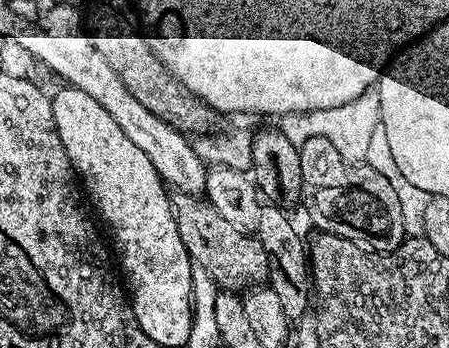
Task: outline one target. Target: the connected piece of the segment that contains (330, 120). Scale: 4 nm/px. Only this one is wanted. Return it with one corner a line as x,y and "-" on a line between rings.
376,88
368,89
359,99
351,103
343,103
343,107
327,107
327,111
311,111
310,113
285,113
279,118
279,128
291,143
302,145
309,139
322,137
332,143
335,151
339,151
349,161
361,163
365,161
371,138
381,128
381,104

